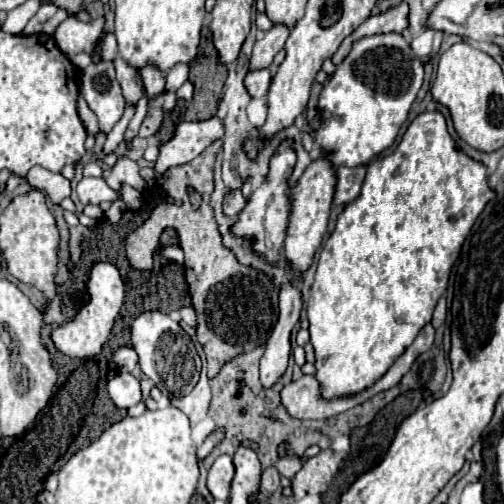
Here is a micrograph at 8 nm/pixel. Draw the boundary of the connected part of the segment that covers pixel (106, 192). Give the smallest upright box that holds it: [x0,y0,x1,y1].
[76,178,118,204]

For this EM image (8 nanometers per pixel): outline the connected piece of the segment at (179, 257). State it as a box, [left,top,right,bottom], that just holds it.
[156,245,184,266]

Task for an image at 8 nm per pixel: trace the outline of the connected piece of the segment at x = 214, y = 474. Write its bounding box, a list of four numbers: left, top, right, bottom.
[208,454,234,500]

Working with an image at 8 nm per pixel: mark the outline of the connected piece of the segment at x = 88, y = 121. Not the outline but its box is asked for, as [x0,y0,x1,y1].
[78,96,98,136]

